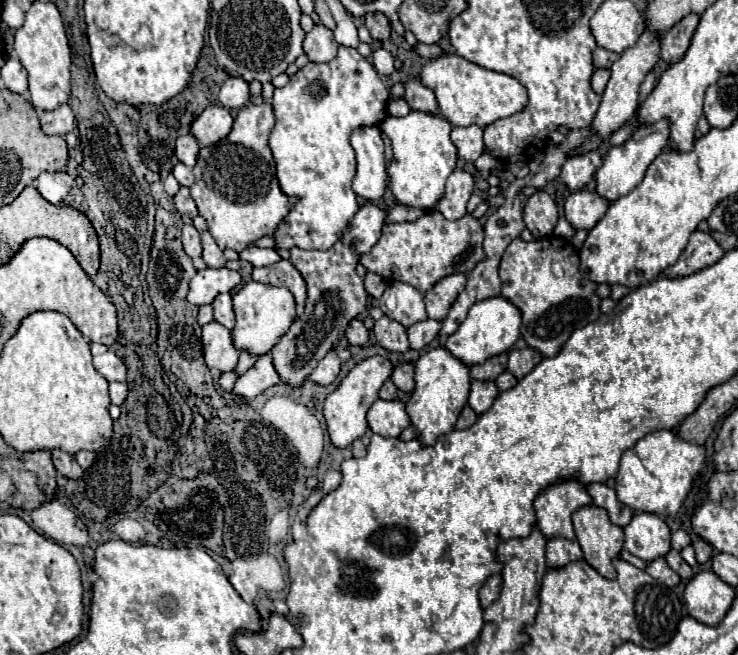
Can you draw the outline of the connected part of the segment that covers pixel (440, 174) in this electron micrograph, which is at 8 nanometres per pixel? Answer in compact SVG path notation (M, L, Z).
M410 112L404 118L388 116L384 124L380 124L380 130L392 140L392 162L388 164L386 174L394 198L404 206L432 210L432 206L444 196L446 178L454 172L458 160L456 146L450 140L452 124L442 116Z

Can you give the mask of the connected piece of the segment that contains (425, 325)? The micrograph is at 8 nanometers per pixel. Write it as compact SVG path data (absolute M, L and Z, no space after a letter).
M428 318L428 320L422 320L422 322L418 322L418 324L412 324L412 326L408 328L410 348L412 348L412 350L424 348L426 344L430 344L430 342L438 336L440 328L442 328L442 324L440 324L438 320L430 320L430 318Z

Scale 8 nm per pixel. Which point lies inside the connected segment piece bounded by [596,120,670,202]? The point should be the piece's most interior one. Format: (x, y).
(624, 166)

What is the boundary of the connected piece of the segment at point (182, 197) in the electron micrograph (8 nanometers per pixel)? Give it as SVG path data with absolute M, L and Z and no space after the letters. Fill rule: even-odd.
M180 188L180 190L176 192L176 196L174 196L174 206L176 206L178 214L184 216L184 218L194 218L194 216L198 216L196 204L194 204L194 200L192 200L192 196L190 196L190 188Z

